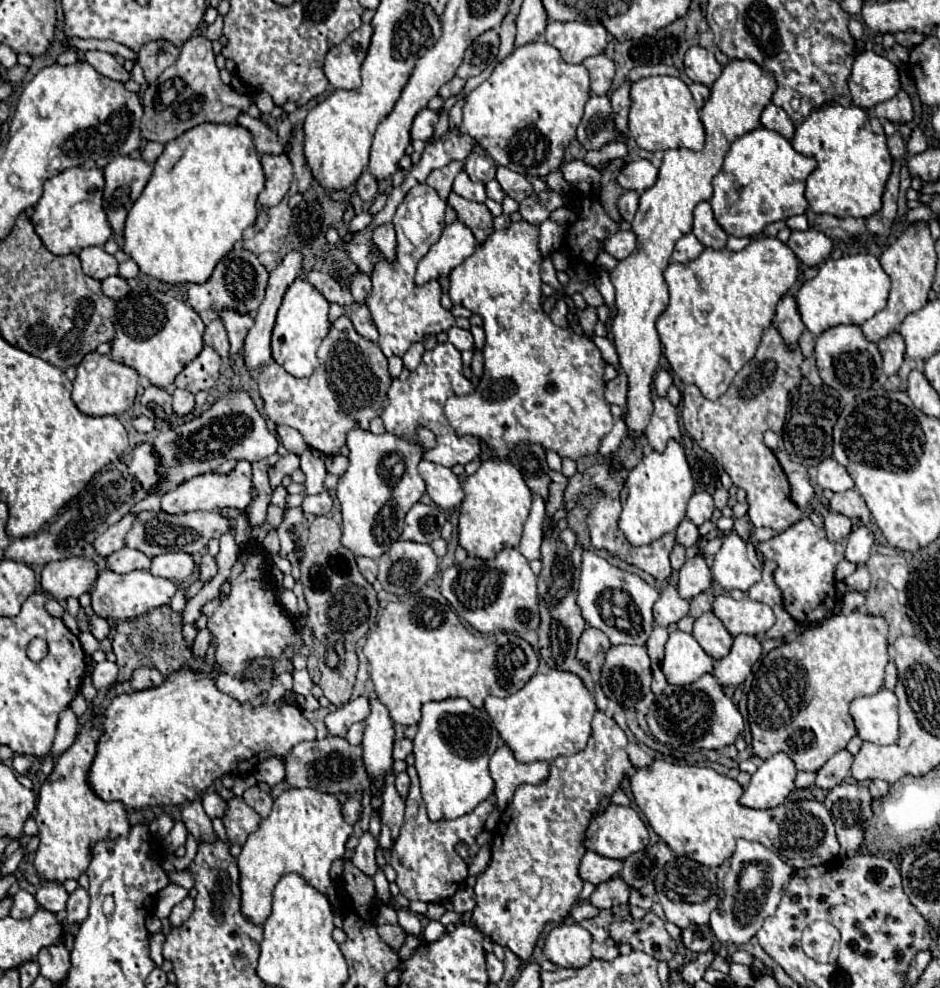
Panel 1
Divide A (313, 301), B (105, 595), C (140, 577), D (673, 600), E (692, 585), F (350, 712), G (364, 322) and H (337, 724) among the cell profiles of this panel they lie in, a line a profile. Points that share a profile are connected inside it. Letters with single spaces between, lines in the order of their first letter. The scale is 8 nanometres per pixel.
A
B C
D
E
F H
G

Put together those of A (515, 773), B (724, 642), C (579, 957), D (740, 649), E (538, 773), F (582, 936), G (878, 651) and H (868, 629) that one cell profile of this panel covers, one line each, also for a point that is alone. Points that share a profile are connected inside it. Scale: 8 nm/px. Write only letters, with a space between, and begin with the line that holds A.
A E
B
C F
D
G H

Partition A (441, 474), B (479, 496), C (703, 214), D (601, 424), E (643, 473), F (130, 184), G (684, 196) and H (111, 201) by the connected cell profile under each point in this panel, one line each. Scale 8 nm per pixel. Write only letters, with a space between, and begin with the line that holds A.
A
B
C
D
E
F H
G

